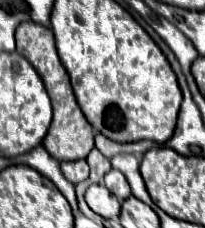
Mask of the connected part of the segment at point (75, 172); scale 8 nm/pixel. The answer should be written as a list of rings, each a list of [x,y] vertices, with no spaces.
[[[75,160],[75,162],[61,162],[61,170],[65,178],[73,184],[83,182],[89,176],[89,166],[85,160]]]

